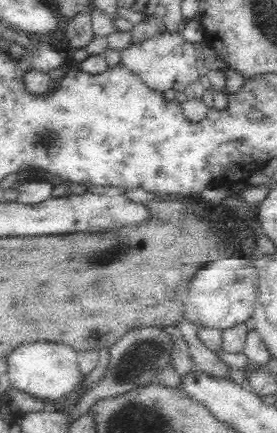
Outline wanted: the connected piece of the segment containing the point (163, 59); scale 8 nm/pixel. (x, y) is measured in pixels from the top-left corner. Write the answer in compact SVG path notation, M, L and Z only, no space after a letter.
M165 30L156 32L148 39L142 40L138 45L130 45L128 49L120 51L121 62L130 71L133 71L146 85L164 93L168 89L183 91L190 83L196 81L201 75L198 73L198 51L196 44L186 40L182 32Z

